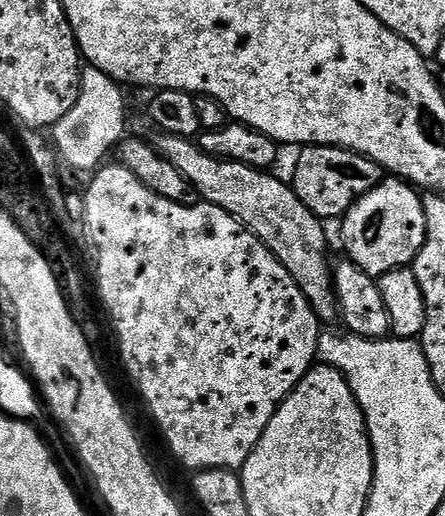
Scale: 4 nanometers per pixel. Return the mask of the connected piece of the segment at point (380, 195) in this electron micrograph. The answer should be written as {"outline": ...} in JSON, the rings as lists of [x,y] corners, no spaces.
{"outline":[[[396,178],[382,179],[369,192],[364,192],[340,217],[341,240],[345,243],[344,254],[353,264],[362,268],[367,275],[379,277],[396,268],[407,268],[419,254],[425,241],[425,206],[418,189],[412,184]]]}

